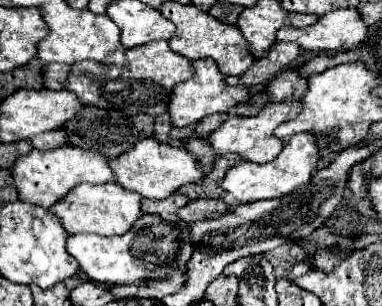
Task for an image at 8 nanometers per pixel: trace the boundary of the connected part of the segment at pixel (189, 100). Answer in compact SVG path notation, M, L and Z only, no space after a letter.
M197 59L191 63L193 65L193 77L187 81L177 83L171 89L171 97L169 97L169 115L171 115L171 125L173 127L185 127L185 125L195 125L199 123L203 117L213 115L213 113L227 113L231 107L245 103L249 99L249 91L247 87L227 87L223 83L225 75L221 75L221 71L217 71L215 61L211 59Z

